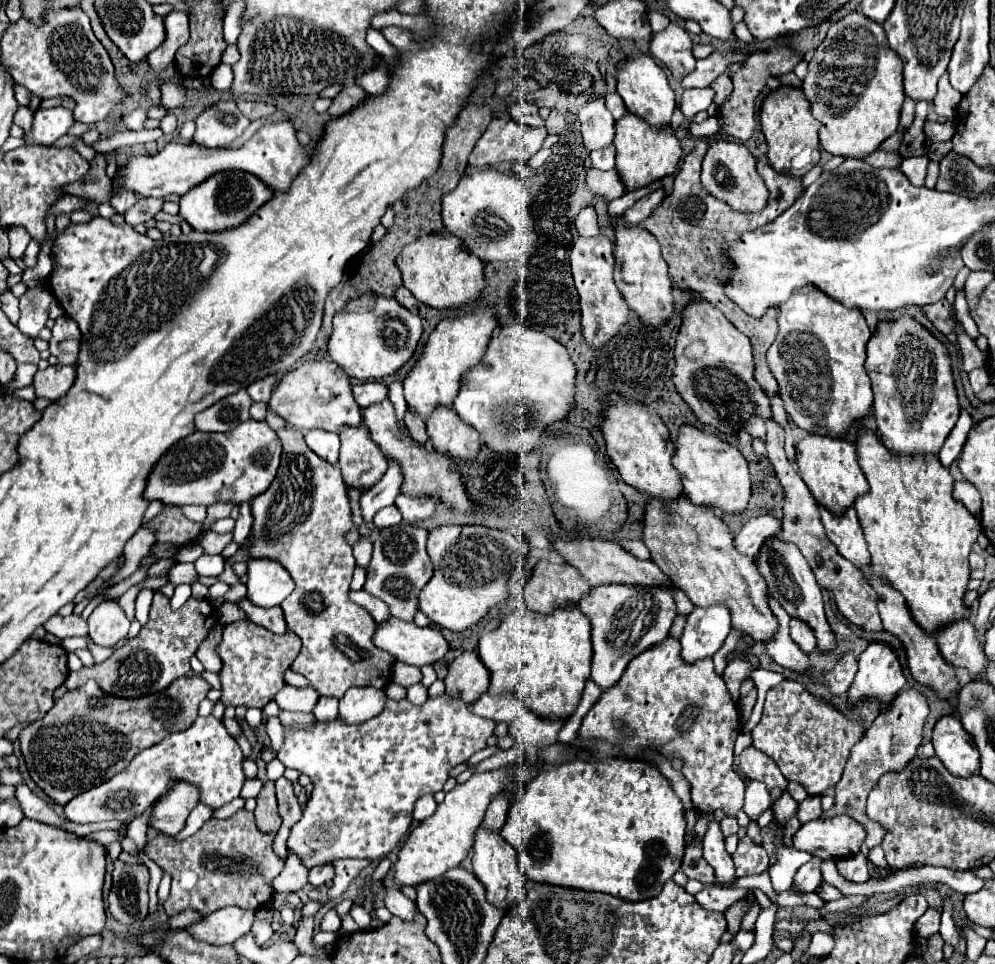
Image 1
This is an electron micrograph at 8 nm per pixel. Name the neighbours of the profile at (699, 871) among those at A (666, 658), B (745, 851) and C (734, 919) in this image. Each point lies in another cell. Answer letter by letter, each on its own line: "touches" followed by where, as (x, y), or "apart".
A: touches (696, 807)
B: apart
C: apart

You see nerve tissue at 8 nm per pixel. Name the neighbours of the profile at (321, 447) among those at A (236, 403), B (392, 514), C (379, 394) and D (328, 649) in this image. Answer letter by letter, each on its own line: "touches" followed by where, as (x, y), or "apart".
A: apart
B: apart
C: apart
D: touches (316, 453)

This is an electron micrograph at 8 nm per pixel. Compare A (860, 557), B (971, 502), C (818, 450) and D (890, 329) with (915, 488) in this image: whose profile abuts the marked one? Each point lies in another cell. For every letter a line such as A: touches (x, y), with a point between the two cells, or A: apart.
A: touches (863, 532)
B: touches (961, 502)
C: touches (863, 473)
D: touches (905, 454)

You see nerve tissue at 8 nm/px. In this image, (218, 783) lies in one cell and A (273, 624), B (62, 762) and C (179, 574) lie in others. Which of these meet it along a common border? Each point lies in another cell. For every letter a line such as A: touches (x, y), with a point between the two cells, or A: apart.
A: apart
B: touches (131, 760)
C: apart

